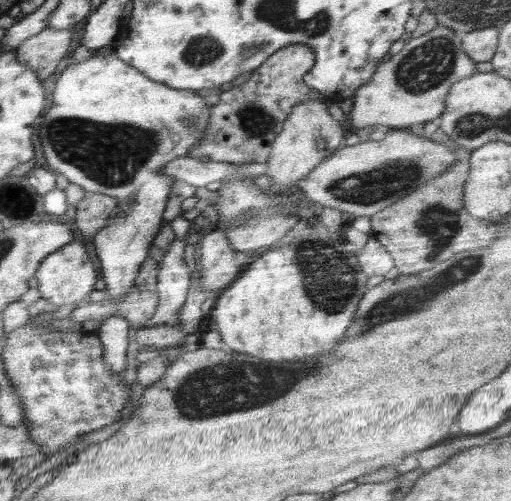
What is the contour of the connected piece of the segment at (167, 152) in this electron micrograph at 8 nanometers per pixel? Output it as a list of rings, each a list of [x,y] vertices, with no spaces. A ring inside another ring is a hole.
[[[92,51],[92,55],[89,59],[86,59],[86,61],[82,61],[81,63],[72,63],[64,73],[60,75],[60,79],[58,79],[56,87],[54,87],[54,93],[52,93],[52,102],[50,102],[52,105],[50,105],[48,112],[42,115],[42,119],[40,120],[38,135],[42,142],[44,157],[46,157],[46,161],[52,169],[55,169],[57,173],[65,175],[70,183],[80,185],[86,192],[102,193],[119,202],[115,208],[116,216],[110,218],[110,224],[108,224],[108,226],[103,226],[98,230],[98,234],[94,236],[93,240],[96,253],[99,254],[101,264],[103,265],[102,279],[106,284],[104,292],[106,292],[107,296],[116,297],[126,294],[126,292],[135,285],[138,272],[140,272],[140,264],[144,263],[147,254],[150,253],[152,241],[162,226],[162,215],[169,200],[168,195],[170,195],[170,189],[172,189],[172,185],[176,183],[176,178],[170,178],[168,174],[160,172],[160,169],[162,169],[168,161],[172,161],[172,159],[188,157],[188,153],[203,141],[203,138],[207,133],[206,127],[208,125],[208,117],[207,119],[203,119],[202,114],[205,113],[205,110],[214,106],[214,103],[218,101],[219,99],[216,99],[216,97],[204,97],[204,95],[196,93],[195,90],[171,89],[166,84],[152,81],[152,79],[146,77],[144,73],[137,71],[134,67],[127,65],[125,62],[122,62],[115,56],[115,54],[100,56],[97,55],[96,51]]]

